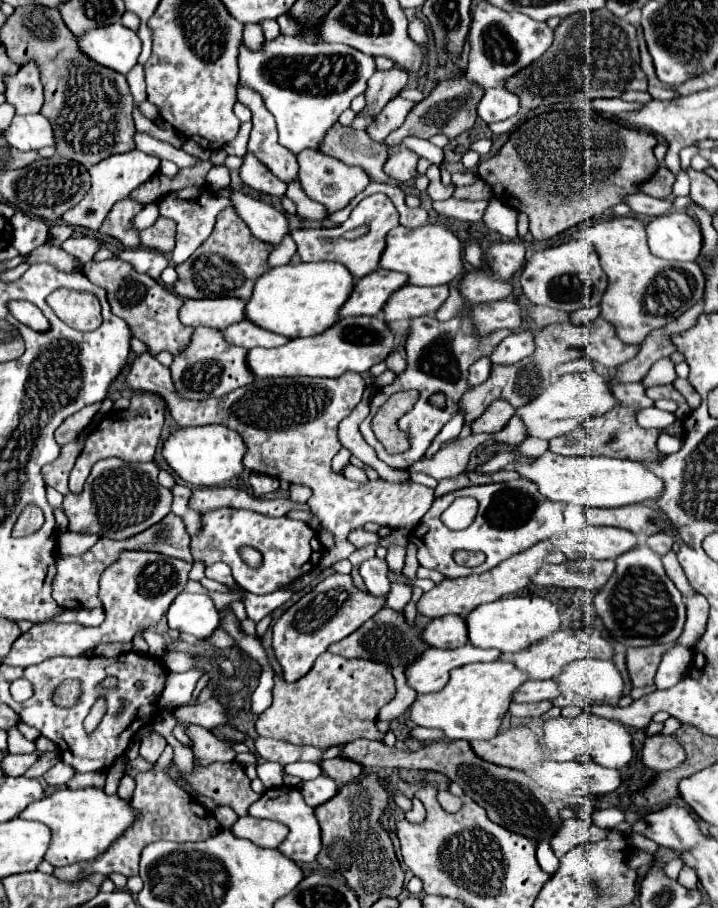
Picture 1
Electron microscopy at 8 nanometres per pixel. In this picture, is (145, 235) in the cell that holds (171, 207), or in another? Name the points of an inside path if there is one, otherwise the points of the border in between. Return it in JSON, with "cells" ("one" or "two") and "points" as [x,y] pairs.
{"cells":"two","points":[[160,216],[171,218],[177,224],[175,248],[171,255],[168,256]]}

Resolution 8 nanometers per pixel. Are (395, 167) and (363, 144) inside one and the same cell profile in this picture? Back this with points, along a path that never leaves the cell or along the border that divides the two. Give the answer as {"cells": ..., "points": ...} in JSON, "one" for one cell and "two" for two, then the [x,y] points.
{"cells":"two","points":[[391,152],[385,165],[386,174],[403,182],[404,185]]}

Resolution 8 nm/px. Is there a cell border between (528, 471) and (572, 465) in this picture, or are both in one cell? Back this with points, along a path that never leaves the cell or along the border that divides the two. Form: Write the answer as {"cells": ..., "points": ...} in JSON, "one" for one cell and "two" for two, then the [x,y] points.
{"cells":"one","points":[[550,472]]}

